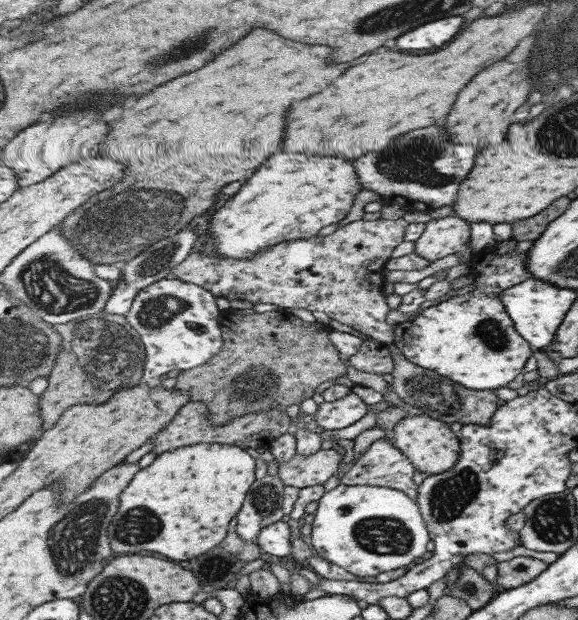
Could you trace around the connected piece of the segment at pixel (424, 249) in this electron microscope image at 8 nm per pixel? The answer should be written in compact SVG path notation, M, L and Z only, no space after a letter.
M455 215L429 220L423 232L413 242L413 252L433 262L449 254L455 254L468 242L470 224Z

